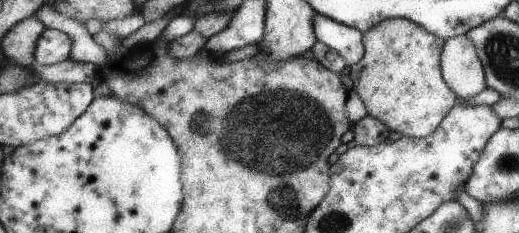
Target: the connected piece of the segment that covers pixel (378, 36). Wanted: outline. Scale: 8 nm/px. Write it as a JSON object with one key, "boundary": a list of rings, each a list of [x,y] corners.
{"boundary":[[[388,18],[363,31],[362,43],[364,49],[360,61],[346,69],[367,111],[366,116],[354,123],[354,140],[357,145],[373,146],[384,142],[388,139],[389,131],[415,138],[434,132],[447,113],[458,103],[458,97],[442,76],[440,57],[443,51],[443,39],[409,19]]]}

